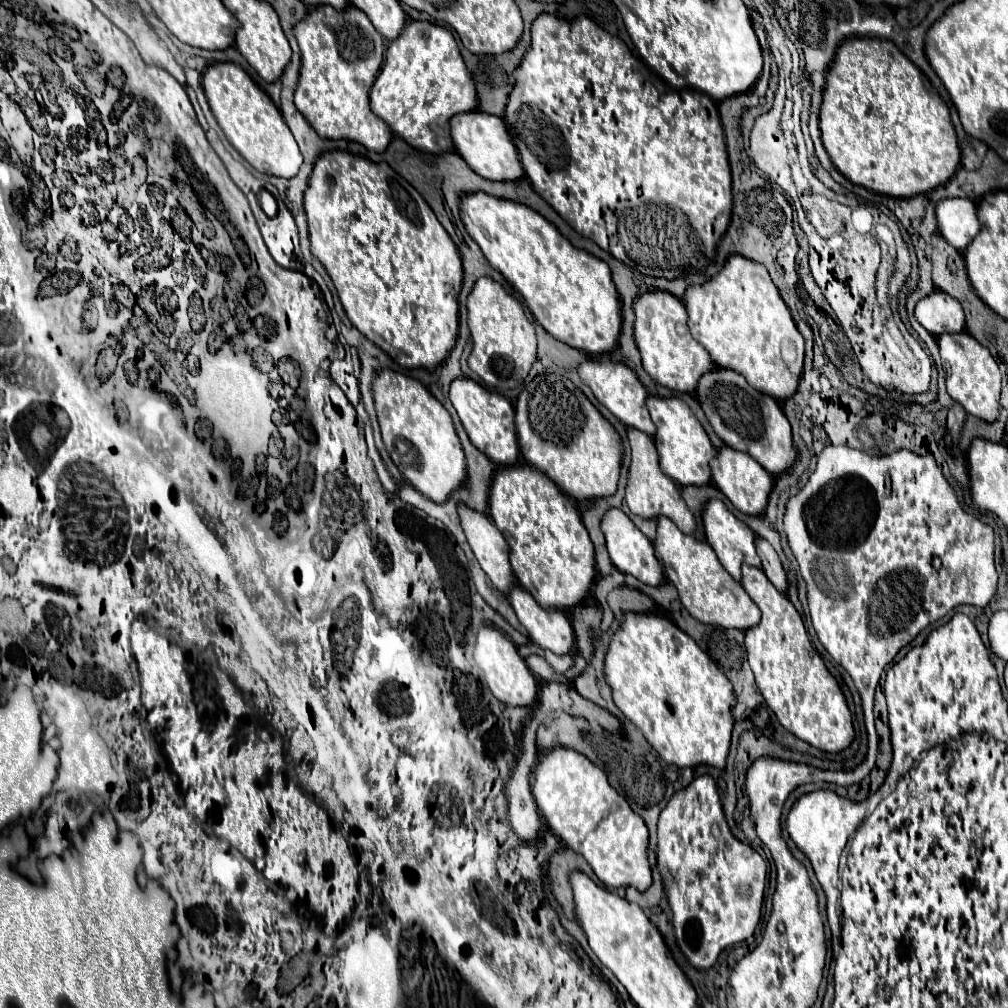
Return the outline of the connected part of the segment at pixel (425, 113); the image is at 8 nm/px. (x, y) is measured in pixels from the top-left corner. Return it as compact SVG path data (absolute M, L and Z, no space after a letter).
M407 21L401 35L393 39L385 53L383 69L379 71L373 87L371 87L371 109L377 117L381 117L393 133L403 137L415 149L427 153L443 153L453 149L453 141L449 135L449 119L457 113L473 111L477 107L477 93L471 81L471 75L465 67L461 51L453 33L441 25L429 21Z

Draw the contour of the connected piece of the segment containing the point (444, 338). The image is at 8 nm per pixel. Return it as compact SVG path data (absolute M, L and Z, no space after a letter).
M329 151L323 153L315 167L313 173L309 177L309 187L305 191L305 213L307 213L307 223L309 223L309 241L311 241L311 253L315 259L321 261L321 265L327 269L337 295L345 307L347 317L351 319L351 323L375 345L379 345L387 355L391 355L401 367L407 369L417 369L417 367L425 367L429 371L433 371L453 349L455 339L457 339L457 327L459 327L459 305L457 305L457 295L461 289L461 279L463 279L463 269L461 269L461 257L459 251L455 247L455 243L451 241L449 233L439 225L435 213L431 211L431 207L425 203L425 199L417 193L417 189L413 185L409 185L399 173L395 173L387 163L371 163L365 157L357 157L351 155L347 151Z

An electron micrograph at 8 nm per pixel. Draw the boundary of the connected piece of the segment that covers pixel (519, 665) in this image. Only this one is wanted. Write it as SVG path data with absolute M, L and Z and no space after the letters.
M491 625L481 627L479 635L477 635L477 643L475 643L475 663L483 671L485 681L489 685L489 691L501 703L513 705L513 707L533 705L533 701L539 693L539 683L533 677L533 673L529 671L529 667L525 665L525 661L521 659L521 655L517 653L517 647L507 639L505 633L501 633L499 629L495 629Z

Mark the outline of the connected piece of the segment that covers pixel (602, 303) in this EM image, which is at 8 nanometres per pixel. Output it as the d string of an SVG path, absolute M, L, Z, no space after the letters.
M469 193L469 197L461 197L461 221L473 241L481 247L485 259L521 293L529 311L535 315L537 323L549 331L549 335L589 355L609 353L615 347L621 331L621 303L605 261L587 251L575 249L569 239L555 229L555 225L527 205L505 201L489 193Z

